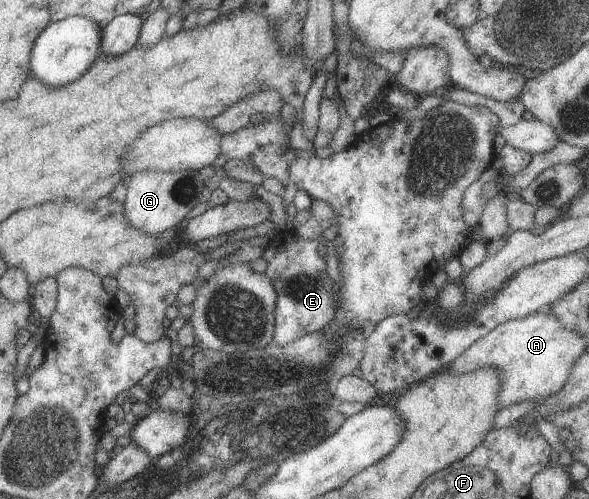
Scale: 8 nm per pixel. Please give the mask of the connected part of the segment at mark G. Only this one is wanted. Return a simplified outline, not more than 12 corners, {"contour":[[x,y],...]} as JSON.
{"contour":[[196,169],[134,173],[129,223],[153,235],[203,202]]}

